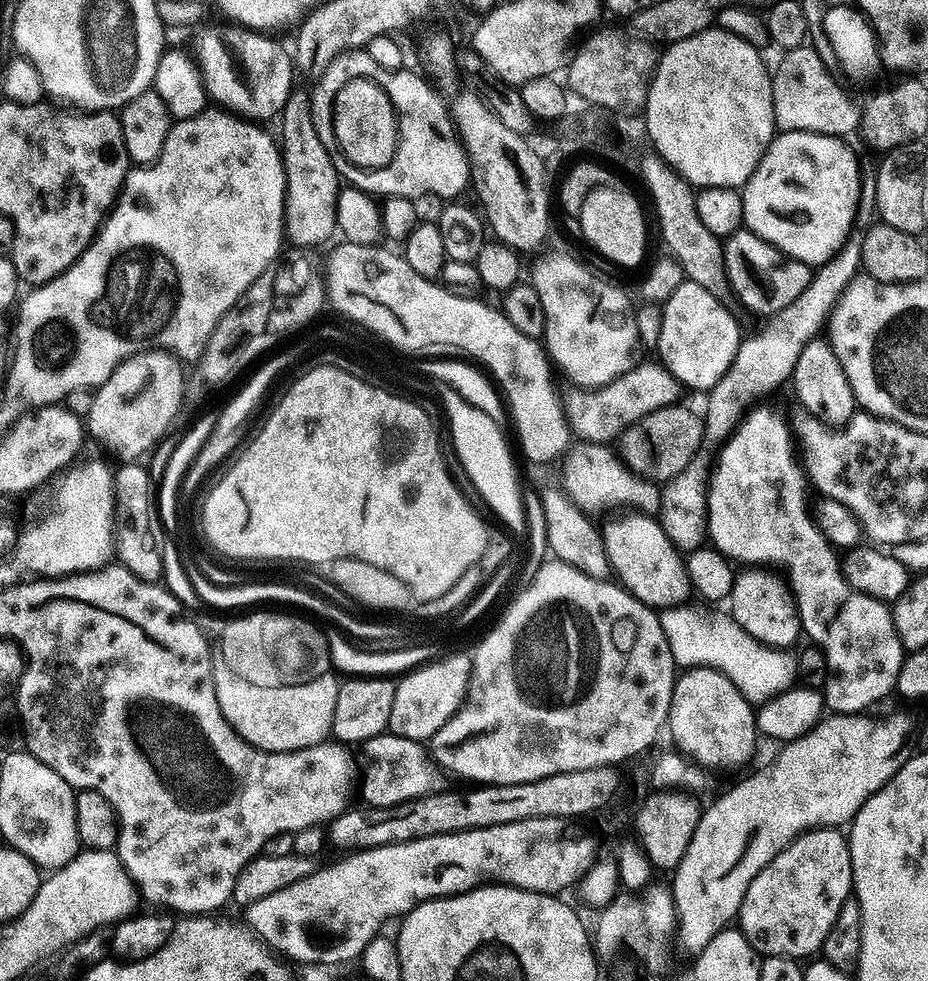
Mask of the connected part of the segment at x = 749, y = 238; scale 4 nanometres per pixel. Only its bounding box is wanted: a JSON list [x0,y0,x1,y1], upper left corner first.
[724,230,813,318]

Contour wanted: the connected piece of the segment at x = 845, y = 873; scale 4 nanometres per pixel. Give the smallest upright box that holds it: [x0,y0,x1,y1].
[738,826,852,957]

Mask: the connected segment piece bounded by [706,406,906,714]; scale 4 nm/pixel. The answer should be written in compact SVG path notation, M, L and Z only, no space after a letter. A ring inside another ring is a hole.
M764 406L753 407L751 409L751 411L749 411L747 413L747 415L745 415L744 419L741 420L740 423L736 425L732 435L729 436L728 439L724 441L724 443L722 444L722 447L719 449L718 455L715 457L714 467L711 469L710 479L709 479L708 485L707 485L707 533L706 533L707 539L710 541L711 547L715 548L717 551L719 551L721 553L721 555L723 555L724 557L727 557L728 560L730 560L732 562L737 562L737 560L742 560L742 561L748 563L748 564L745 564L748 566L756 566L756 565L752 565L752 564L760 564L760 563L770 564L772 562L774 562L776 564L781 564L781 566L784 567L786 571L788 571L788 584L790 587L792 587L792 592L794 594L794 608L795 608L795 611L798 613L798 620L806 620L806 592L822 592L822 594L824 594L824 598L830 598L830 600L828 600L828 602L832 602L832 608L834 608L834 620L836 620L836 622L834 622L834 626L832 626L832 628L804 628L804 627L806 627L806 622L798 622L801 629L802 629L803 635L805 637L807 637L807 639L809 641L815 642L818 645L818 647L821 649L821 651L824 652L825 661L826 661L826 663L828 663L828 675L826 676L825 682L824 682L823 687L822 687L823 707L825 709L827 709L827 711L829 713L832 713L832 714L843 714L845 712L854 712L857 714L867 713L869 711L869 709L871 709L871 708L868 708L871 706L871 704L878 703L879 700L883 698L883 696L888 696L890 694L893 695L894 689L896 687L896 679L898 678L898 670L900 669L900 667L902 666L902 662L904 661L904 658L906 655L906 649L905 649L904 645L901 644L900 639L898 638L898 634L896 633L896 627L894 626L894 622L892 621L892 609L891 609L891 607L889 607L889 605L887 603L885 603L885 601L878 600L872 596L868 596L866 593L859 592L859 594L857 596L854 596L854 598L852 598L852 606L854 606L854 608L852 608L852 610L844 610L844 600L846 600L846 598L848 598L848 591L850 589L852 589L852 587L851 587L851 585L848 584L848 580L844 576L844 573L841 572L841 561L842 560L841 560L841 557L839 555L836 557L836 554L838 554L837 549L832 546L829 538L827 536L825 536L824 533L821 532L819 528L817 528L817 525L816 525L815 521L813 520L813 517L810 515L810 506L808 508L807 504L804 502L804 484L805 484L805 488L806 488L806 472L805 472L805 469L803 467L801 467L801 465L797 462L797 459L795 462L795 460L792 458L792 440L793 440L793 437L790 435L789 425L786 423L785 417L783 420L783 418L780 417L778 413L767 412L766 409L760 408L760 407L764 407ZM836 586L838 586L838 588L840 588L840 590L844 590L844 592L842 592L842 594L844 594L844 596L846 596L846 598L838 598L838 592L828 592L828 590L836 590ZM868 610L872 610L872 620L874 620L874 628L868 628L868 622L866 622L866 620L870 620L870 614L866 614L866 612L868 612Z

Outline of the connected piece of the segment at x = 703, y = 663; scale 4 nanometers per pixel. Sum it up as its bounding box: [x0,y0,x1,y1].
[658,606,797,702]

